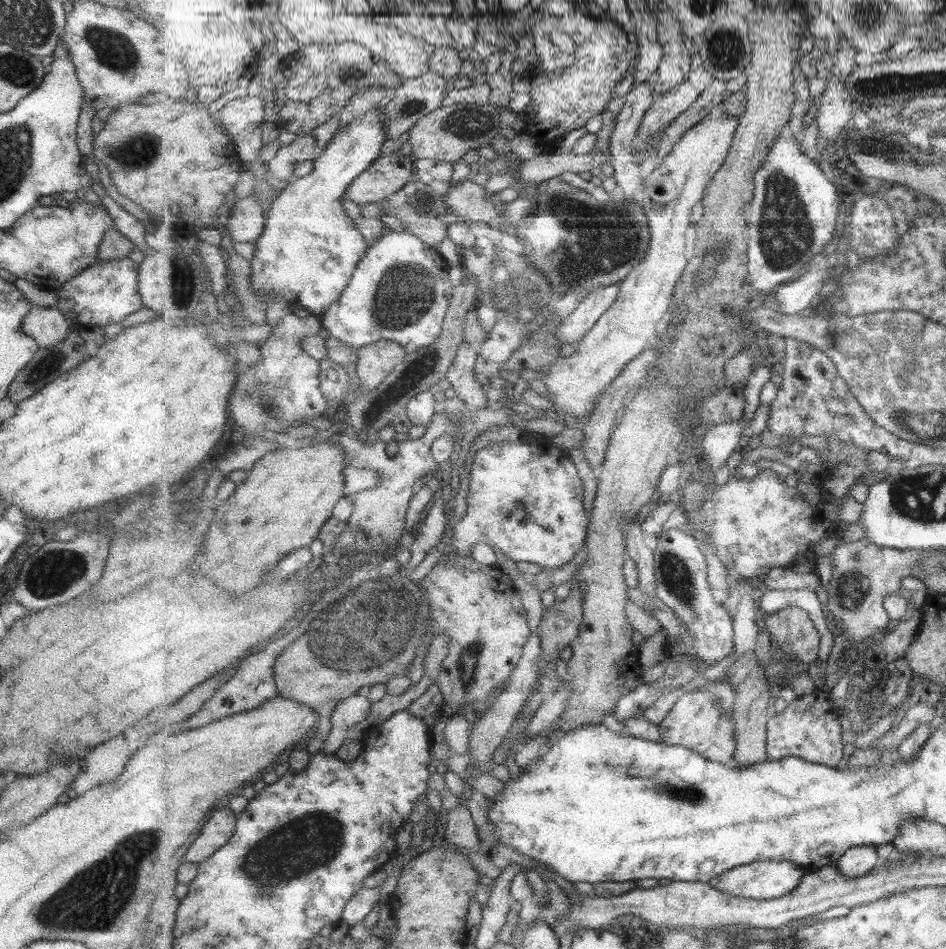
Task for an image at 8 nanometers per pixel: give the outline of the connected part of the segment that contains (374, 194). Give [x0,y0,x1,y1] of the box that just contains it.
[346,152,413,205]

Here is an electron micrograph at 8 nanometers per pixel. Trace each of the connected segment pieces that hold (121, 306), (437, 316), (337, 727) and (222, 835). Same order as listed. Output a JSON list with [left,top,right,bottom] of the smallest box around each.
[[55,255,143,328],[321,230,453,354],[325,691,372,755],[182,807,238,863]]

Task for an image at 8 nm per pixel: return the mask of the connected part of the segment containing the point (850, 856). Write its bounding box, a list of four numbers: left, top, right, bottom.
[837,845,882,878]

